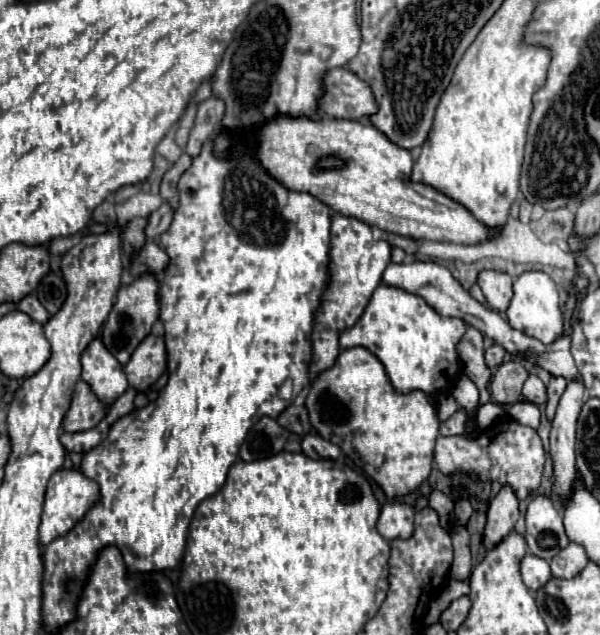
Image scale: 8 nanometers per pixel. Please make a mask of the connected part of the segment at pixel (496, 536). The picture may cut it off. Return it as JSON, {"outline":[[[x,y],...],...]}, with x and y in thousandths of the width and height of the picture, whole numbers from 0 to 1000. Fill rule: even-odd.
{"outline":[[[835,767],[828,783],[818,789],[812,805],[812,824],[805,836],[805,858],[818,868],[828,855],[835,855],[858,830],[865,817],[865,789],[852,767]]]}

